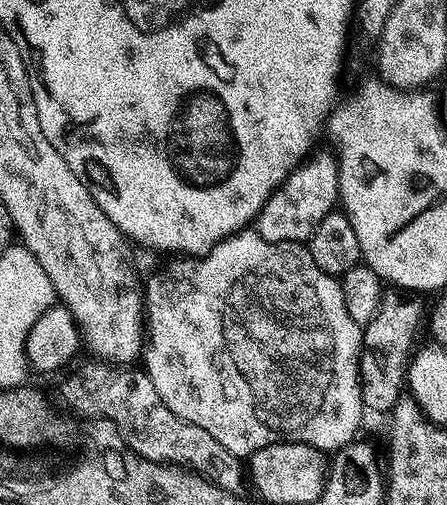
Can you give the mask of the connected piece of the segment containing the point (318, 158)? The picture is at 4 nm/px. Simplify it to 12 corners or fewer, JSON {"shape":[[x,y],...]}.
{"shape":[[313,152],[268,196],[255,232],[307,242],[337,208],[337,154]]}

